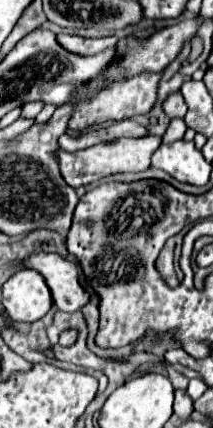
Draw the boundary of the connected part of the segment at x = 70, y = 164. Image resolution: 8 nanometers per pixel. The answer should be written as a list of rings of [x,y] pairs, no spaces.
[[[145,135],[145,137],[121,137],[109,143],[99,143],[75,153],[67,153],[63,149],[55,151],[55,159],[59,163],[61,175],[65,179],[67,185],[71,185],[73,189],[77,187],[85,187],[87,183],[99,181],[111,173],[119,173],[119,171],[143,171],[151,165],[151,155],[153,151],[161,145],[161,137],[159,135]]]

